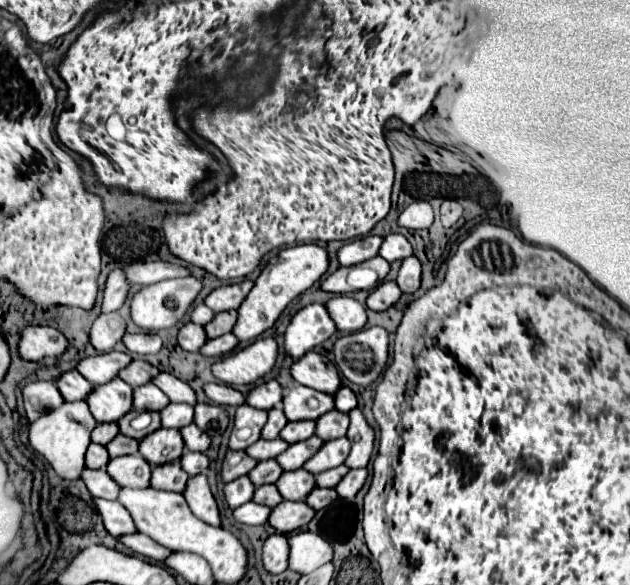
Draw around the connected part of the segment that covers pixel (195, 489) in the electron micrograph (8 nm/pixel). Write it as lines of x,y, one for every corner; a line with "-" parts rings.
206,474
194,476
194,478
190,480
190,484
186,486
184,498
186,498
186,502
190,504
190,510
192,510
200,520
206,520
206,522
212,524
212,526
220,526
220,510
218,510
218,504
216,504
216,500
214,500
214,496
212,496
210,486
208,486

